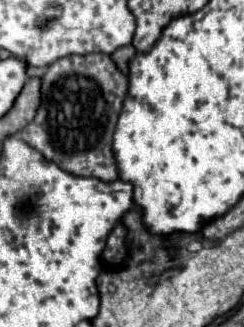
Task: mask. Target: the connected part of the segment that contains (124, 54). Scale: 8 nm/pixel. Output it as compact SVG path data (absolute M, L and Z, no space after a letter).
M125 45L125 47L119 47L117 51L113 51L111 53L111 59L115 61L115 65L119 67L119 71L129 71L129 67L127 67L127 63L135 57L135 47L133 45Z

